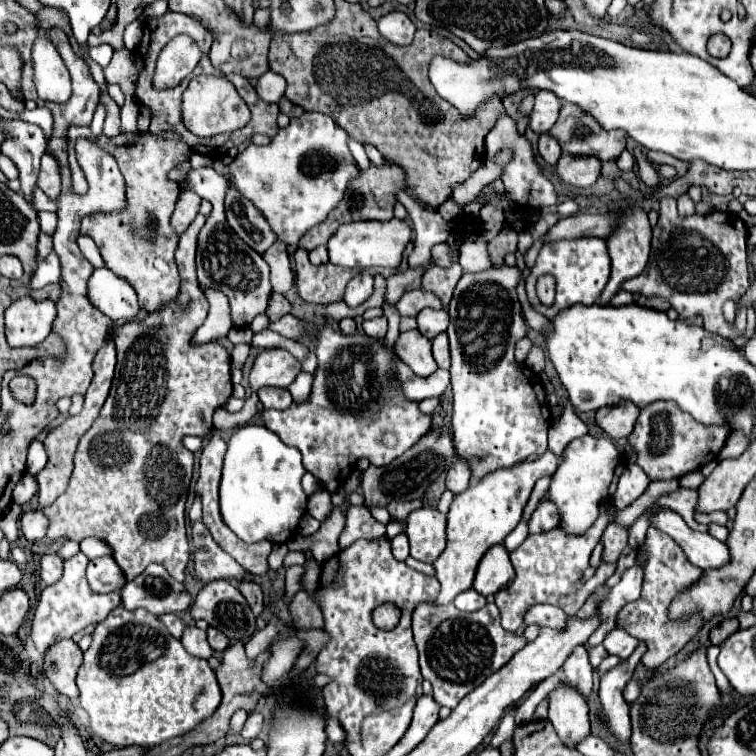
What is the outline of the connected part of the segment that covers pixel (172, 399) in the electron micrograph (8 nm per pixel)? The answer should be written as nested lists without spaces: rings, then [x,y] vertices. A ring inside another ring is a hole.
[[[199,213],[179,239],[175,261],[181,275],[181,291],[177,299],[147,315],[145,323],[127,323],[115,329],[117,367],[109,397],[93,427],[79,441],[75,469],[67,491],[53,505],[43,509],[49,519],[47,539],[57,541],[67,537],[81,543],[87,537],[97,537],[107,541],[113,549],[113,559],[125,573],[127,581],[141,575],[149,563],[159,563],[177,581],[185,581],[185,567],[191,559],[185,527],[185,501],[193,475],[193,453],[185,449],[181,441],[185,435],[209,435],[213,429],[213,411],[223,407],[233,391],[231,359],[227,350],[216,341],[201,345],[191,343],[195,329],[205,321],[209,311],[209,303],[197,281],[195,263],[197,233],[203,225],[205,217]],[[149,317],[157,341],[149,341]]]

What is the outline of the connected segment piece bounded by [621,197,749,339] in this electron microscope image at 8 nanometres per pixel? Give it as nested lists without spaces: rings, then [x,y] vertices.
[[[675,197],[659,199],[659,221],[653,229],[651,257],[645,271],[621,283],[621,289],[645,297],[665,297],[677,309],[681,319],[703,317],[703,327],[709,333],[725,339],[741,337],[745,331],[745,311],[737,311],[737,327],[731,327],[723,317],[723,303],[727,299],[739,303],[749,287],[747,269],[747,227],[733,213],[711,211],[707,215],[693,213],[681,217],[677,213]]]

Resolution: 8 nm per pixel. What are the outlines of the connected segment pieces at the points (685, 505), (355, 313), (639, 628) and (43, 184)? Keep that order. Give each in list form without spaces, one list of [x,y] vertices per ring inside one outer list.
[[[677,487],[673,493],[667,493],[667,495],[659,497],[657,505],[677,511],[685,519],[687,525],[691,525],[691,527],[697,525],[697,521],[693,519],[697,509],[697,489]]]
[[[341,301],[341,303],[331,303],[331,305],[327,305],[327,317],[329,317],[329,319],[335,319],[335,321],[341,321],[343,317],[361,317],[363,311],[365,311],[365,309],[361,309],[361,305],[355,307],[355,309],[349,309],[343,301]]]
[[[649,527],[641,549],[647,555],[647,563],[643,565],[643,573],[645,573],[643,591],[635,603],[629,603],[625,605],[625,609],[621,609],[619,627],[621,629],[625,627],[627,633],[647,643],[647,653],[641,657],[641,663],[645,669],[653,671],[661,667],[669,657],[679,653],[691,641],[691,637],[695,637],[703,627],[703,621],[699,617],[693,617],[693,621],[683,621],[683,623],[673,623],[667,617],[667,607],[673,601],[673,597],[679,591],[685,591],[691,583],[695,583],[701,577],[703,569],[689,565],[683,549],[667,533],[655,527]]]
[[[45,155],[41,159],[41,171],[39,171],[39,189],[49,197],[57,199],[61,193],[61,177],[57,161],[51,155]]]

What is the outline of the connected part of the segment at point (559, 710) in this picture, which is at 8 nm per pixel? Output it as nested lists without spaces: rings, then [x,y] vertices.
[[[563,679],[547,697],[549,701],[549,721],[553,723],[557,735],[565,745],[575,747],[575,741],[591,733],[587,699]]]

